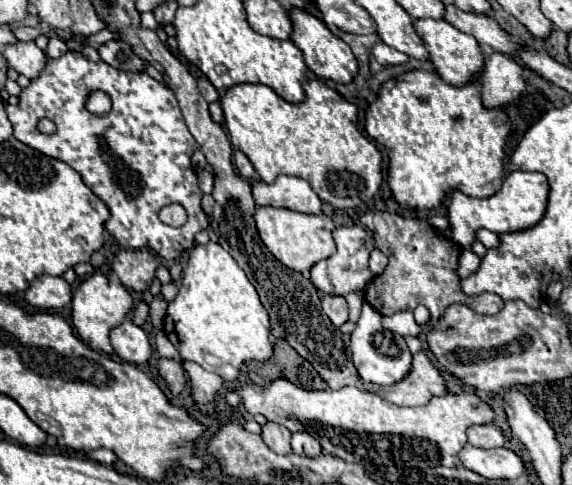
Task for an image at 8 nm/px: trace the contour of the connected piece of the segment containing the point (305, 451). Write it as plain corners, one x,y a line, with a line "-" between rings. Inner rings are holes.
299,431
293,433
291,437
291,449
299,455
307,455
307,457
317,457
323,449
319,445
319,441
315,437
311,437
307,431

